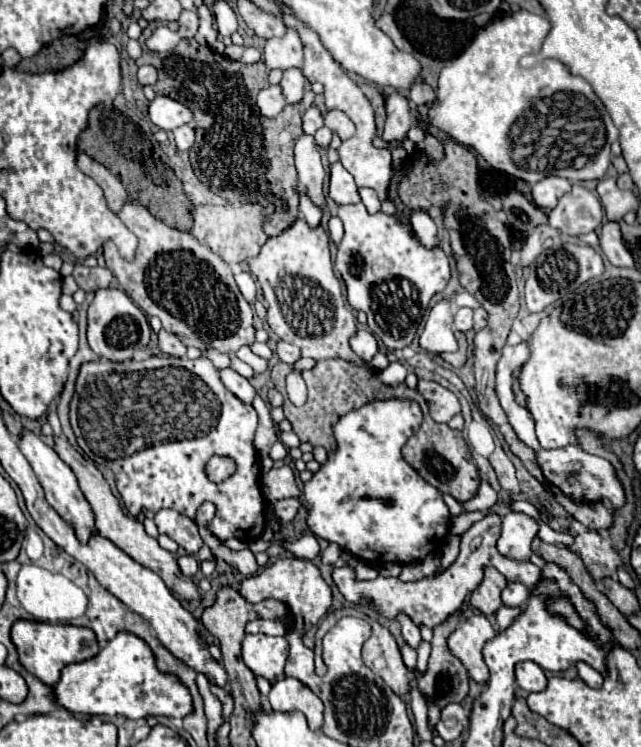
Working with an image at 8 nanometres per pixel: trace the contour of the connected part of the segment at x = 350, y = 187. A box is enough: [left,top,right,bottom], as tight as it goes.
[328,162,360,204]

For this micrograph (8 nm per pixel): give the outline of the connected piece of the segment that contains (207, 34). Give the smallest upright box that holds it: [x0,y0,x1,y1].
[196,4,218,44]

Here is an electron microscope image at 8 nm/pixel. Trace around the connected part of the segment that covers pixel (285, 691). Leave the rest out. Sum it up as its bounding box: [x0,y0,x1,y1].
[268,678,322,730]

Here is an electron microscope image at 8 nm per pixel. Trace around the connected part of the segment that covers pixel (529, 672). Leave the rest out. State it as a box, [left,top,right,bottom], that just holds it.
[516,660,546,692]

